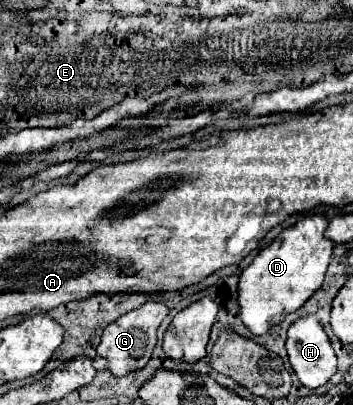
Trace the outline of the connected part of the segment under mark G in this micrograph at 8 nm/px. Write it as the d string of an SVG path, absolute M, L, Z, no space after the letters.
M147 301L145 305L133 309L131 313L125 313L123 317L119 317L117 321L113 321L111 325L105 327L101 343L97 347L97 355L107 361L107 367L115 377L123 377L123 375L139 371L147 365L147 361L151 359L153 347L157 343L157 329L167 313L169 313L169 309L163 303Z

